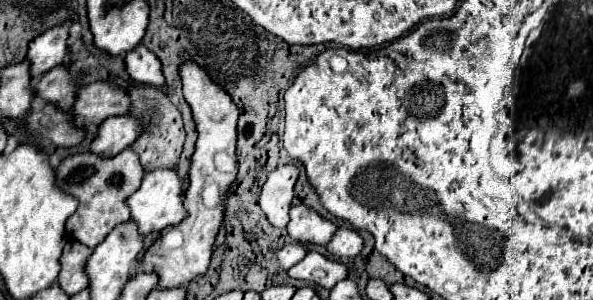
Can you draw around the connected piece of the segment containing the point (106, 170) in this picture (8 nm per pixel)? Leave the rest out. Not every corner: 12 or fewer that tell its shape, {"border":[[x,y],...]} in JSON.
{"border":[[133,149],[69,155],[57,185],[79,199],[67,233],[97,247],[129,221],[145,169]]}

